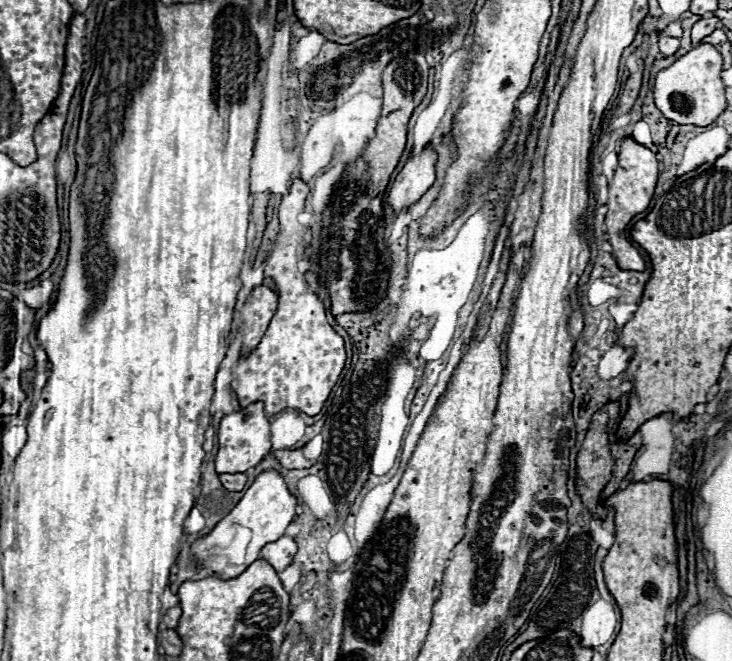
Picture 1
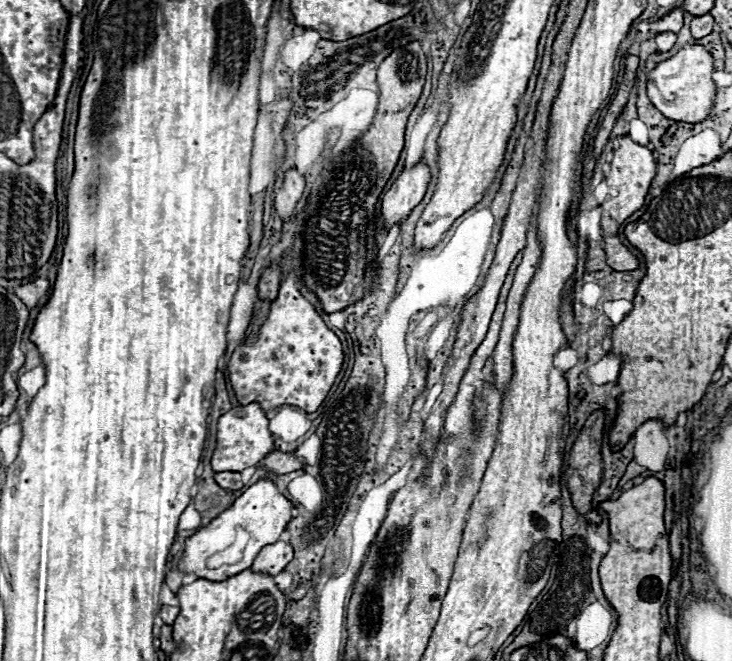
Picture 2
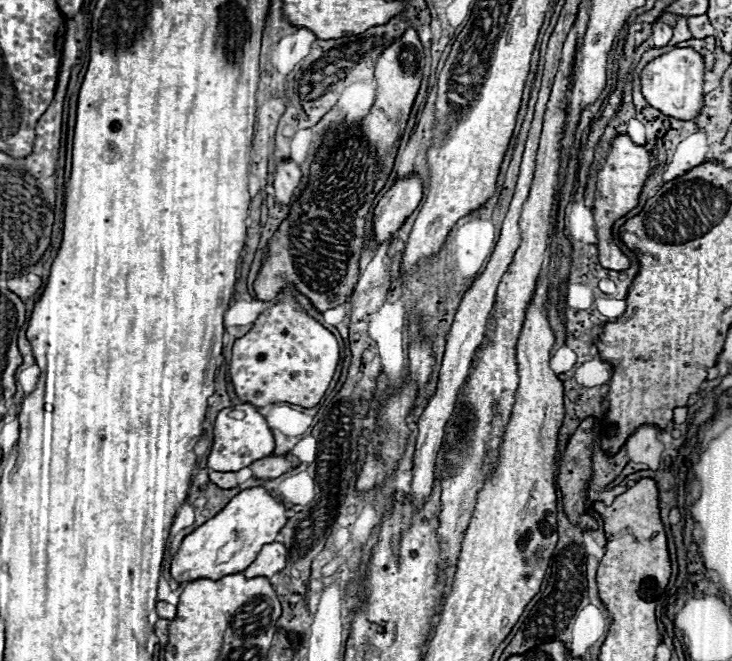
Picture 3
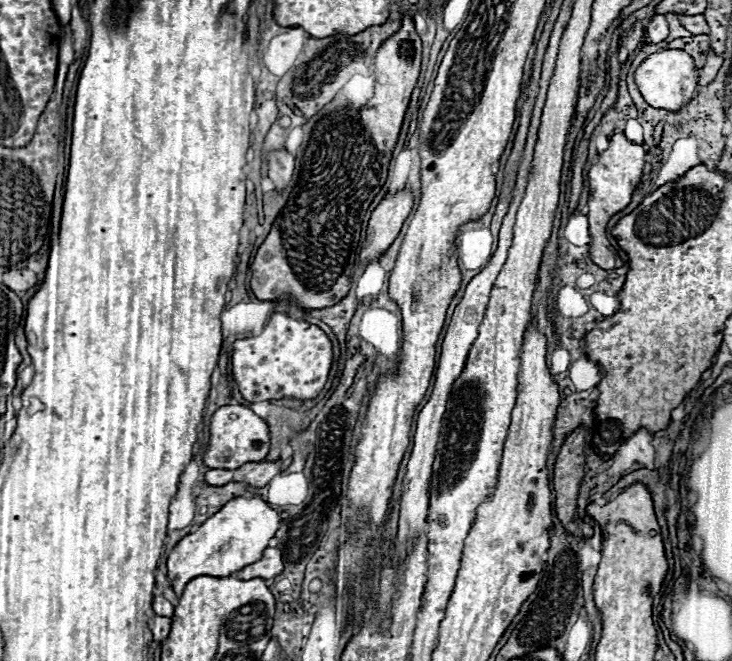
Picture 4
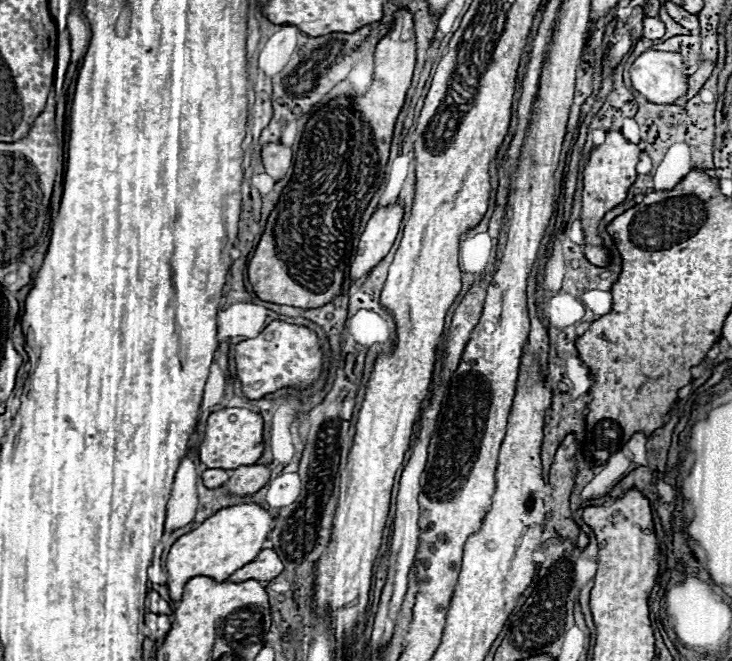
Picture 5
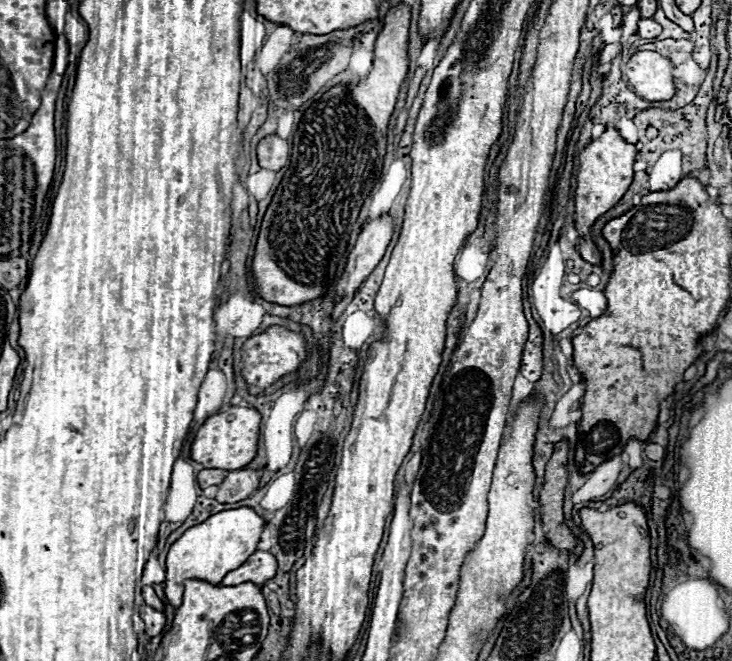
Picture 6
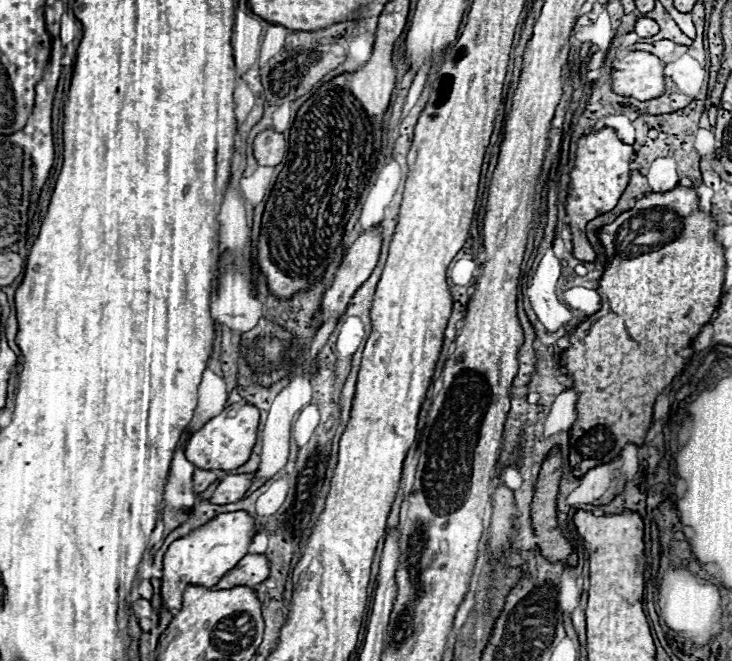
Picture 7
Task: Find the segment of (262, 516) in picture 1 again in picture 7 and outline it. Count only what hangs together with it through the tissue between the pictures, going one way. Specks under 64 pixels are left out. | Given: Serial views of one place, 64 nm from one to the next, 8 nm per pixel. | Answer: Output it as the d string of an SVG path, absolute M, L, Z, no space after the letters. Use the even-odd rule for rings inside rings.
M244 510L224 512L212 518L210 522L202 524L200 528L192 530L184 538L178 538L170 544L168 552L164 554L164 576L162 576L162 608L180 610L182 606L182 590L186 582L202 582L202 586L216 586L218 578L232 570L246 554L254 538L256 518Z

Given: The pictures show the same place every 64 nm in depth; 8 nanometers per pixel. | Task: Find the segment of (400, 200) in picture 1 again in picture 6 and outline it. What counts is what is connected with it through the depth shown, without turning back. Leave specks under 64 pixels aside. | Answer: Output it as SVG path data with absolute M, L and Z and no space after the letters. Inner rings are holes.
M382 214L370 220L362 228L356 246L348 256L344 274L336 284L336 300L354 294L360 288L360 284L370 276L370 272L382 260L392 240L392 234L394 234L394 220L390 214Z

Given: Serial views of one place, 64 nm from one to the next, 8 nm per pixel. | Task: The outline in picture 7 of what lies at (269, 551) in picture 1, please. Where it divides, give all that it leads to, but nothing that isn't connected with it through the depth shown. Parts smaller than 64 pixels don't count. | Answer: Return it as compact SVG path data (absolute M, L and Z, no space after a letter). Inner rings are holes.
M246 554L238 566L234 566L232 570L228 570L220 582L216 584L218 590L226 590L230 586L242 586L242 582L246 582L246 586L256 586L260 582L264 582L270 576L270 562L264 554Z

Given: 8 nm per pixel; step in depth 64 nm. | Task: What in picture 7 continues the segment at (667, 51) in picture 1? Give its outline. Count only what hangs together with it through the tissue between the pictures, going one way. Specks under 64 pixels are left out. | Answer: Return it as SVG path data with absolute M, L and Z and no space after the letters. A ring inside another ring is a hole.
M638 18L634 32L636 32L638 36L642 36L642 38L652 38L652 36L656 36L656 34L660 32L660 28L658 28L658 24L656 24L654 20L650 20L650 18Z

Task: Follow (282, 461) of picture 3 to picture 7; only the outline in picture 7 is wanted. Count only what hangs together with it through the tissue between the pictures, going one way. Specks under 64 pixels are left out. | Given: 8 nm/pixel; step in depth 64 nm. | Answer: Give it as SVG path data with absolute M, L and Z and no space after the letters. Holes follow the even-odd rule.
M228 474L216 488L214 496L210 498L212 504L232 504L244 498L246 490L252 484L252 474Z

